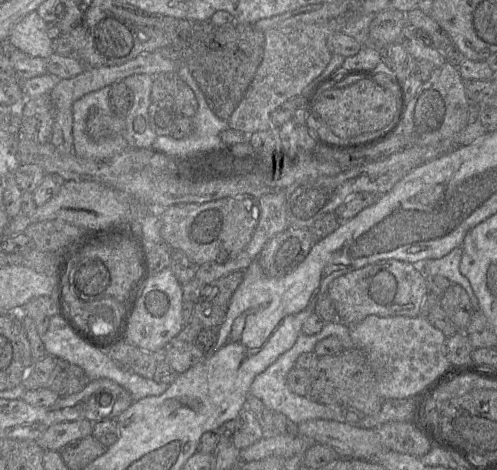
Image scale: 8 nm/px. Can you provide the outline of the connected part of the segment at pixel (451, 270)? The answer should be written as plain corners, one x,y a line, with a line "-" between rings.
457,247
442,258
420,260
413,263
413,265
425,278
426,276
441,275
446,277
452,284
462,286
469,296
474,311
479,310
480,305
470,281
460,272
461,257
462,248

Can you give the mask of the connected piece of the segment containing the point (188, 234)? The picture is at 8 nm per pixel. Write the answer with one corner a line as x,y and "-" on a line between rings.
225,197
206,203
172,205
160,212
162,240
173,250
181,250
197,265
222,263
235,257
250,242
258,223
259,199

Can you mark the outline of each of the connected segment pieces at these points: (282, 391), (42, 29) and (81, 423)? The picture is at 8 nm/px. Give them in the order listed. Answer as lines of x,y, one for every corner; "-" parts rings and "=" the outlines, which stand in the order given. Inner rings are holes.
341,321
325,323
322,330
314,335
300,333
294,345
288,351
280,355
273,364
255,377
251,384
250,393
259,398
268,409
285,415
296,424
313,419
345,422
345,418
341,412
342,407
340,405
325,405
312,400
308,396
300,396
294,393
287,383
287,375
289,371
295,367
297,358
303,353
314,351
315,345
329,336
337,337
340,340
343,349
354,348
354,343
349,333
349,326
=
37,11
27,14
15,24
8,42
32,57
46,59
54,53
53,40
47,34
47,23
=
87,419
54,424
37,437
36,442
44,450
60,451
70,442
91,435
93,424

